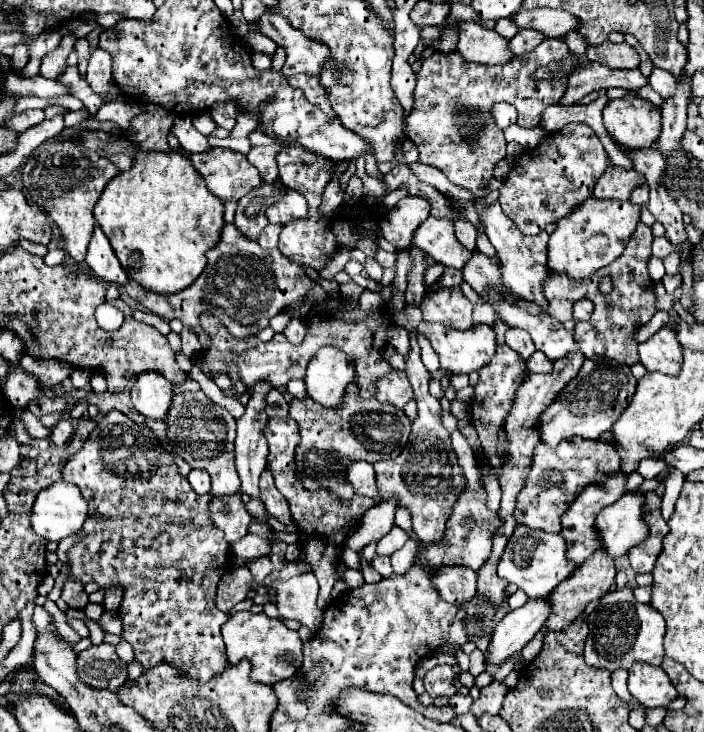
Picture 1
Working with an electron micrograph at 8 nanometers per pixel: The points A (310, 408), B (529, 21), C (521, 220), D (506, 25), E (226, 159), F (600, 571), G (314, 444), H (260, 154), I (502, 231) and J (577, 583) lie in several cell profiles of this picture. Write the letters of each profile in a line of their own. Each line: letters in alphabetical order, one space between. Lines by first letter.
A G
B
C
D
E
F J
H
I

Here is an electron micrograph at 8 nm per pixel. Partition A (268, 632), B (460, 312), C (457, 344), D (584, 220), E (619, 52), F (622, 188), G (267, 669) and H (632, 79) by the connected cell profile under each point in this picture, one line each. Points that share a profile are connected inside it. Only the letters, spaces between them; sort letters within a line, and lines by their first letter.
A G
B
C
D
E
F
H

